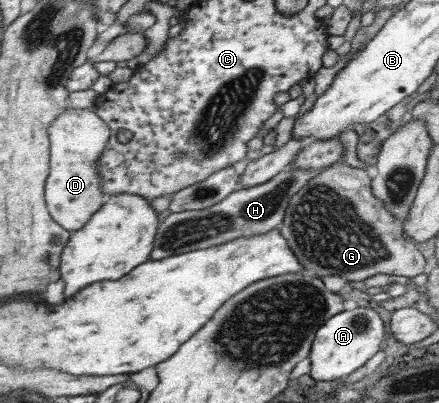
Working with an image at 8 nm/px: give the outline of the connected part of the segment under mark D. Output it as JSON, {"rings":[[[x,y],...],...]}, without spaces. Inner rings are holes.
{"rings":[[[70,105],[50,127],[54,157],[45,194],[54,220],[72,233],[85,228],[93,215],[110,199],[110,195],[102,191],[98,163],[105,155],[106,147],[109,147],[112,135],[109,123],[102,119],[94,105],[84,109]]]}

